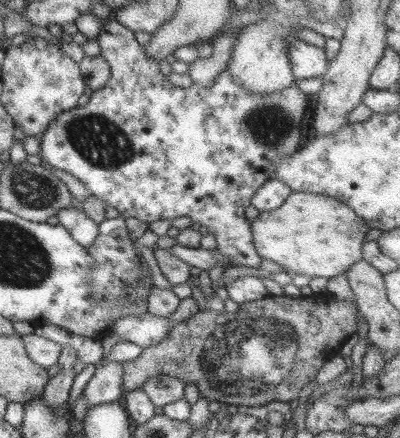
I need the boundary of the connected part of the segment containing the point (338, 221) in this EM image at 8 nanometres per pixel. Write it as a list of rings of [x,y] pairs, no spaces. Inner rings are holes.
[[[293,192],[281,207],[261,211],[251,221],[253,243],[263,259],[275,261],[293,277],[299,274],[310,279],[330,279],[363,260],[362,245],[370,228],[348,205],[332,197],[309,192]]]

